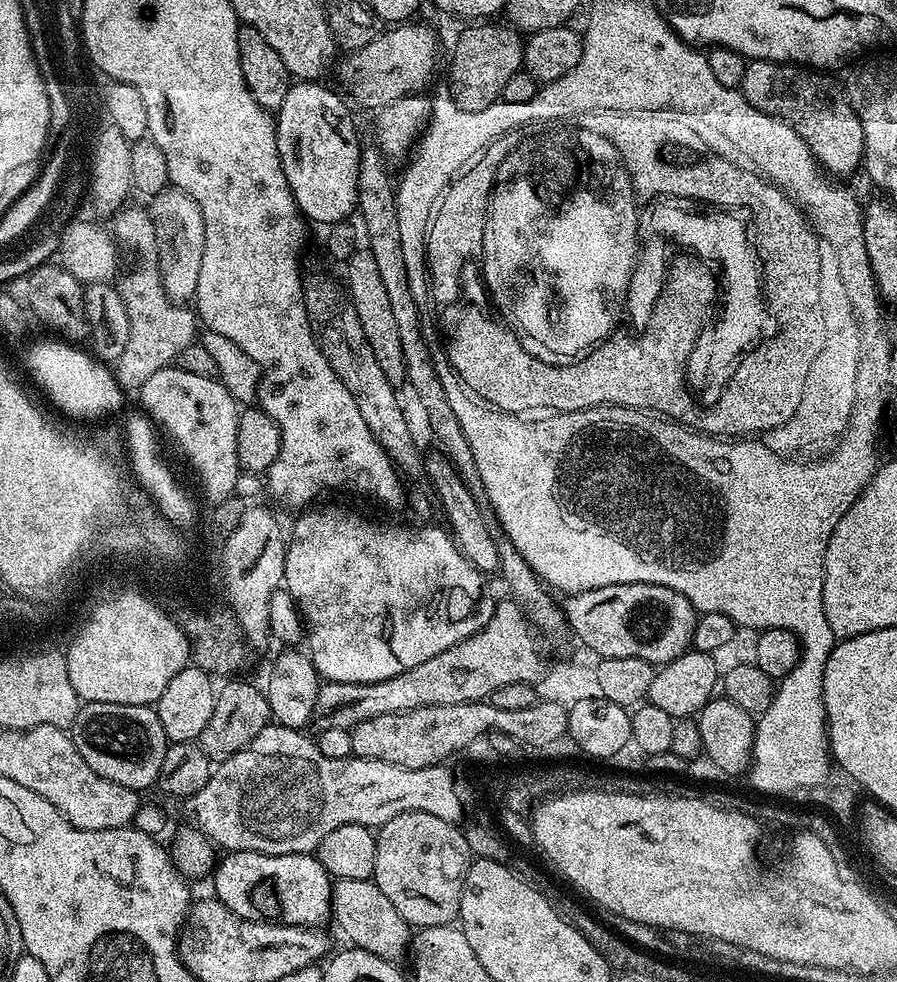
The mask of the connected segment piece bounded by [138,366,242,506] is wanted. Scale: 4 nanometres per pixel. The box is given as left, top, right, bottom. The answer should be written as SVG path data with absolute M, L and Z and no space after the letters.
M169 366L158 370L138 390L139 403L153 421L161 429L165 428L176 439L178 447L184 451L186 459L192 463L196 476L200 479L200 488L204 496L209 500L209 505L218 502L226 502L226 498L236 495L238 478L241 474L241 466L238 462L238 403L221 384L219 379L203 376L202 374L190 374L178 366Z

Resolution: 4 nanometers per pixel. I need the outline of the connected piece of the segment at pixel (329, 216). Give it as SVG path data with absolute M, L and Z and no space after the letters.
M296 82L291 85L282 106L275 113L276 137L278 138L278 154L282 162L282 170L286 174L286 182L290 182L290 190L298 202L301 212L313 225L331 226L349 219L348 216L357 211L358 174L360 173L360 150L362 141L356 133L356 124L348 113L346 105L340 101L339 91L331 92L323 88L320 82Z

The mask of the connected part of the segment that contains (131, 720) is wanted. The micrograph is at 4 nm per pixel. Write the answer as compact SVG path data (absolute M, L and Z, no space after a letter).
M84 702L80 712L70 726L72 741L76 743L78 754L86 758L86 766L118 786L126 786L143 793L157 783L162 770L162 758L166 758L169 740L158 722L155 707L143 704L115 704L114 702Z

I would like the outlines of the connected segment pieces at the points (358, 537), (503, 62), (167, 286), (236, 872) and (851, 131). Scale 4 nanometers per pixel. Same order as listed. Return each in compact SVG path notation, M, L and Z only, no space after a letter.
M317 506L309 507L296 520L296 525L293 526L292 532L290 528L290 539L286 544L286 551L284 554L284 583L283 587L292 596L292 603L298 609L299 615L302 617L303 623L308 624L308 647L306 652L312 659L312 664L316 671L325 681L333 680L334 682L382 682L386 678L394 678L394 674L402 674L406 670L410 670L414 666L422 666L422 662L426 662L429 658L434 658L434 654L442 654L442 650L450 650L450 646L454 646L458 642L462 642L466 638L470 638L478 630L482 630L486 626L486 622L490 622L492 617L492 609L494 607L493 601L484 600L484 580L486 580L485 573L482 573L472 565L467 558L460 552L460 547L456 545L456 541L452 539L451 535L443 527L435 528L432 522L425 523L425 528L411 528L408 524L383 524L380 520L367 520L364 516L351 516L348 512L339 512L336 508L316 508Z
M476 22L456 40L452 65L448 68L448 88L452 99L466 110L482 110L501 99L510 74L521 71L524 63L525 37L507 23Z
M171 186L151 197L150 211L156 222L156 239L161 245L172 244L172 253L160 260L160 275L164 278L164 293L177 302L188 302L196 295L198 269L202 266L202 250L206 246L206 226L198 202L181 188Z
M230 852L215 865L215 876L215 899L222 901L226 907L234 910L234 914L238 914L242 918L268 922L273 919L272 912L280 912L279 919L283 923L296 924L299 928L320 928L324 926L324 923L329 923L332 914L334 880L315 855L306 852L302 854L282 854L281 856L258 854L257 852Z
M748 60L740 91L767 116L779 116L806 142L810 154L829 177L855 177L864 158L862 122L855 116L838 83L823 80L823 75L794 64L777 64L775 60Z

